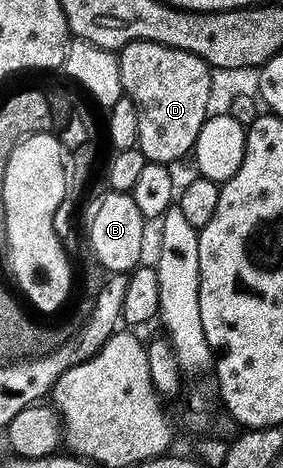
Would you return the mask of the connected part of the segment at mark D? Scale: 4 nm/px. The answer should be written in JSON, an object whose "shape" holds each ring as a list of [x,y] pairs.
{"shape":[[[150,41],[127,43],[118,52],[120,61],[120,80],[124,86],[124,95],[134,101],[138,113],[138,137],[136,142],[145,160],[149,163],[170,164],[183,160],[195,148],[196,138],[202,129],[206,113],[206,101],[209,100],[212,72],[204,60],[194,53],[158,45]]]}

